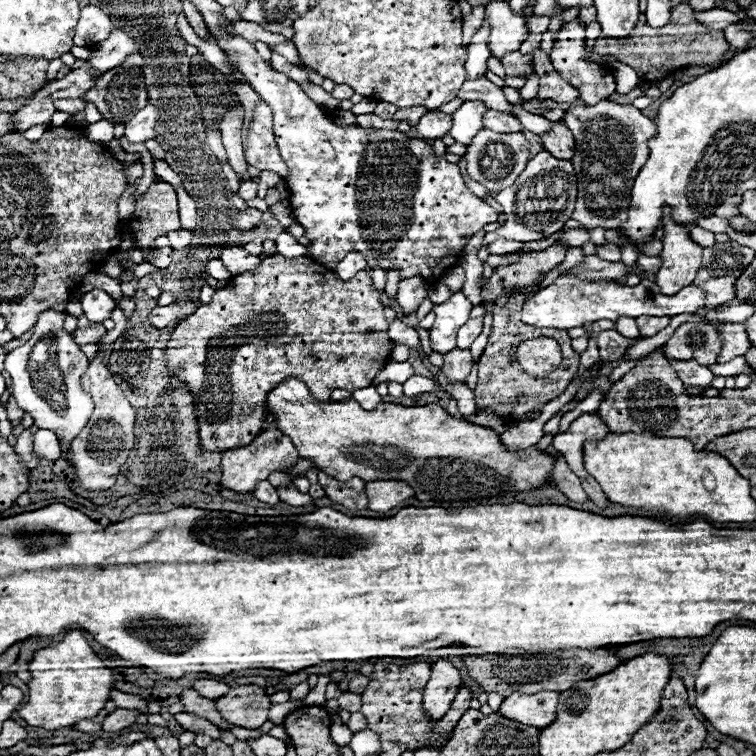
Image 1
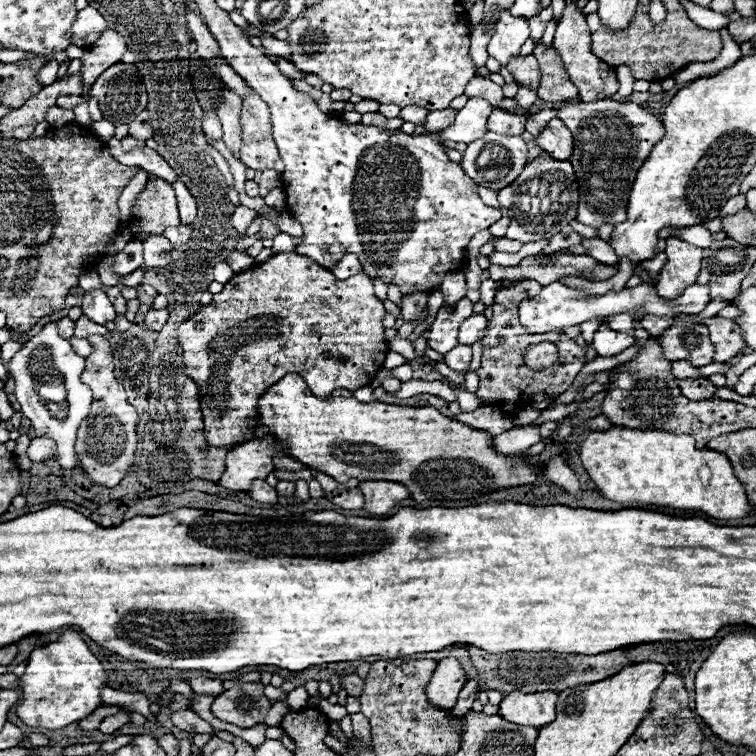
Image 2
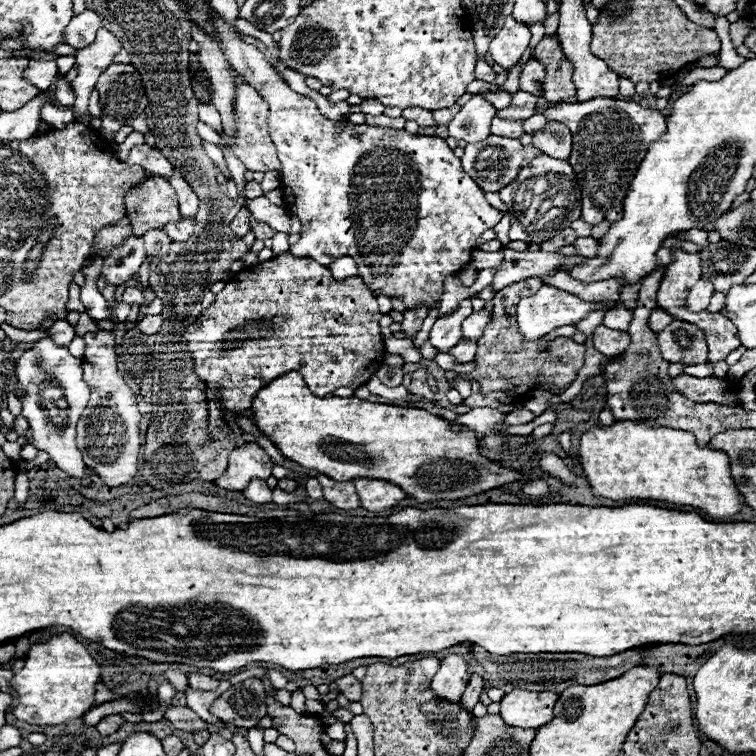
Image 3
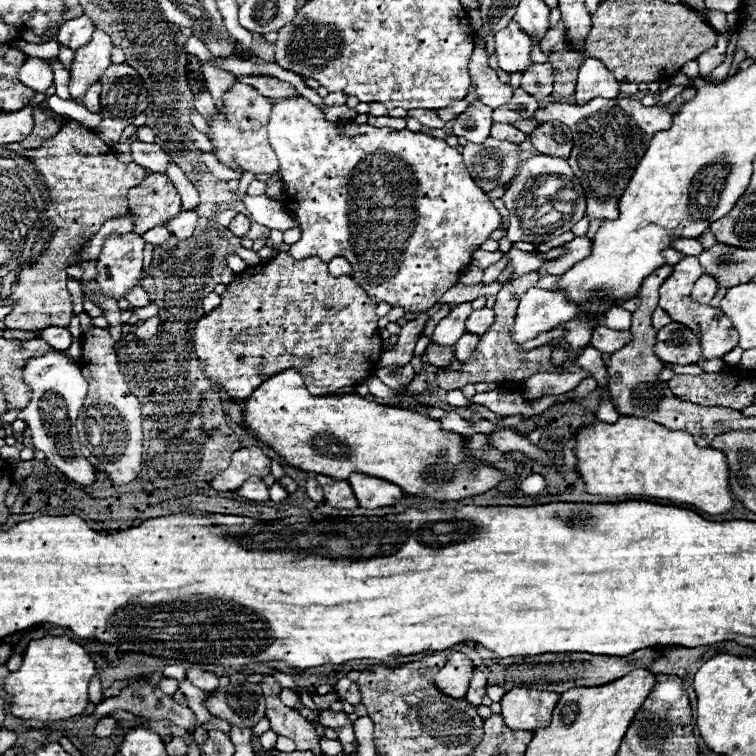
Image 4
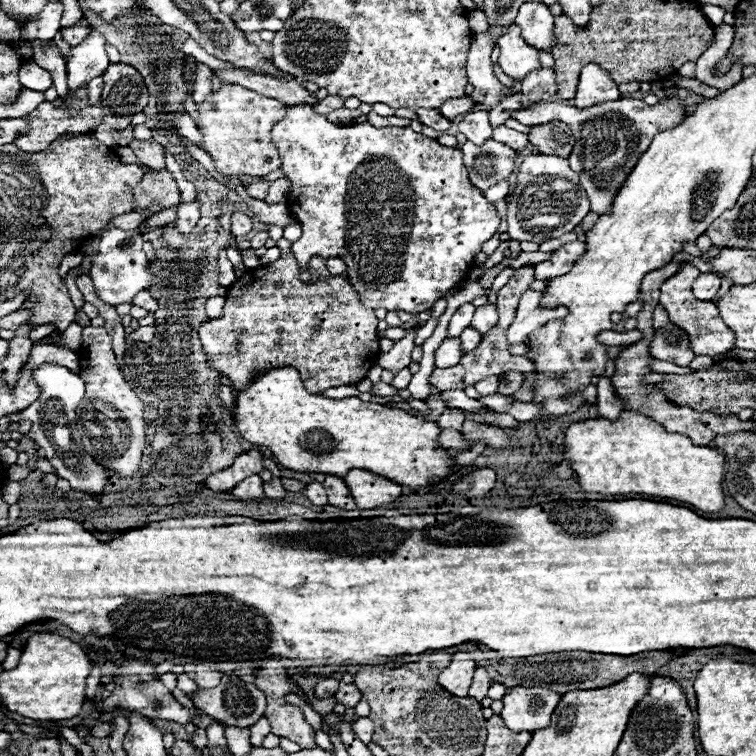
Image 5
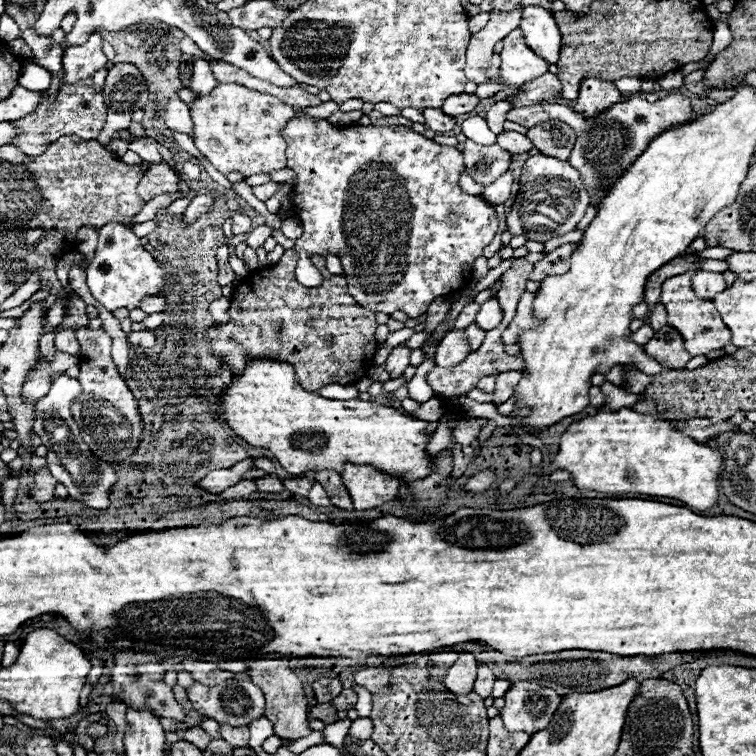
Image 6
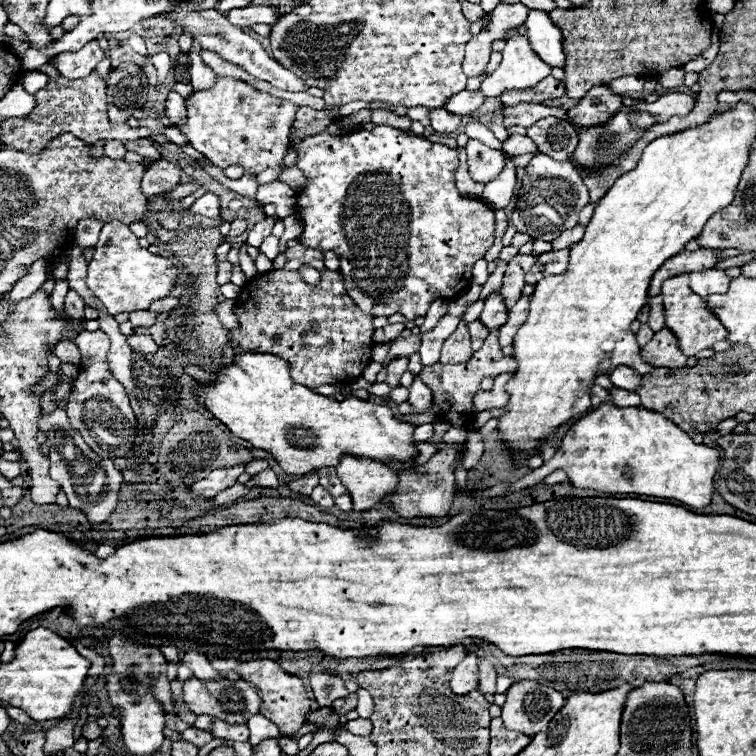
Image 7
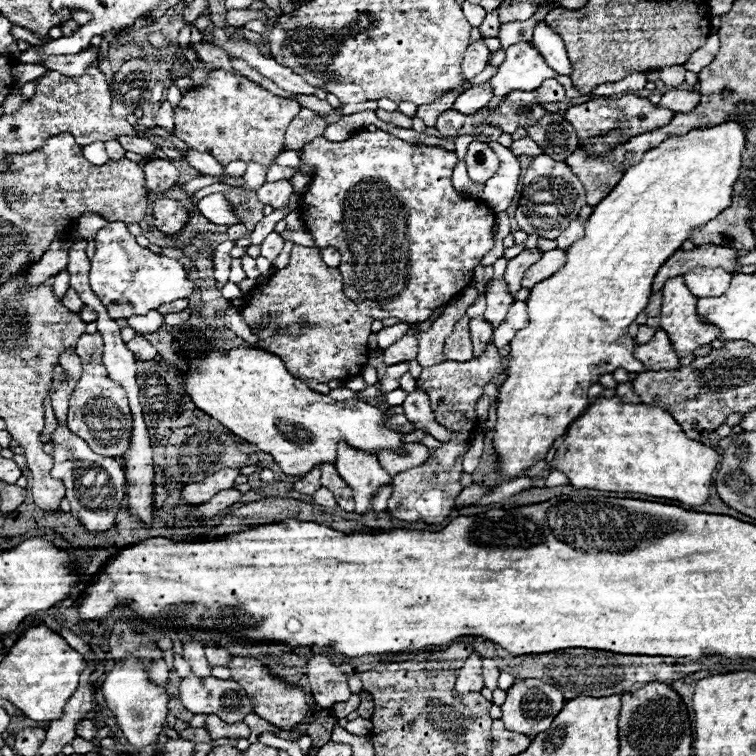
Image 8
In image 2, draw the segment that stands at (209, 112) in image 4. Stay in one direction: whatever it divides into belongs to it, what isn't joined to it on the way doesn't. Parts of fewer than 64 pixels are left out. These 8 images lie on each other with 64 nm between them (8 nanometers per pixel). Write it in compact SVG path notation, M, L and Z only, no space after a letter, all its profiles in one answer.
M210 112L210 114L204 114L204 132L206 134L210 134L210 136L214 136L214 138L220 138L220 134L222 134L222 126L220 126L220 120L218 120L218 116L214 114L214 112Z

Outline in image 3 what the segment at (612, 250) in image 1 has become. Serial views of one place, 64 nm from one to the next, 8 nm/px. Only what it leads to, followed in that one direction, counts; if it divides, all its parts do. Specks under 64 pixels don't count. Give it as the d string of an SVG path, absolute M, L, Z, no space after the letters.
M590 236L588 238L578 238L574 246L578 248L578 254L586 256L586 258L596 258L598 256L598 248L600 248L598 240L590 238Z

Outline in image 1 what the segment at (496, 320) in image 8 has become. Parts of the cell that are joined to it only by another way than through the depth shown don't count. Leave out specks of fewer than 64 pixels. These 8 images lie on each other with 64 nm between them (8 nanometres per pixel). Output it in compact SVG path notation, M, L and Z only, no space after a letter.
M482 318L468 320L468 322L458 330L458 336L456 336L456 348L468 350L468 348L472 346L472 342L478 338L480 332L482 332Z

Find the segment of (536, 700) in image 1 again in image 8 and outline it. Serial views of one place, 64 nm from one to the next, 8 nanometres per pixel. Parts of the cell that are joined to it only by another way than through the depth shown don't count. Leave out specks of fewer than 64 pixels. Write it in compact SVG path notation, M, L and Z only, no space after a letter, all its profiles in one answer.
M522 680L508 688L506 702L502 704L502 720L508 730L534 736L550 728L562 706L564 696L558 688L540 680Z

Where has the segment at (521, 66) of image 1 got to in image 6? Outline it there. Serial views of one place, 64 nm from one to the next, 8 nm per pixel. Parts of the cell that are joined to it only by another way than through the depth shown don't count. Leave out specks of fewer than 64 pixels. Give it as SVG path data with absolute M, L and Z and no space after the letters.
M546 72L530 82L526 82L522 86L522 90L512 96L512 104L514 106L530 106L530 104L540 104L548 98L554 98L554 96L560 96L562 92L562 84L560 80L556 78L556 74L552 72Z

